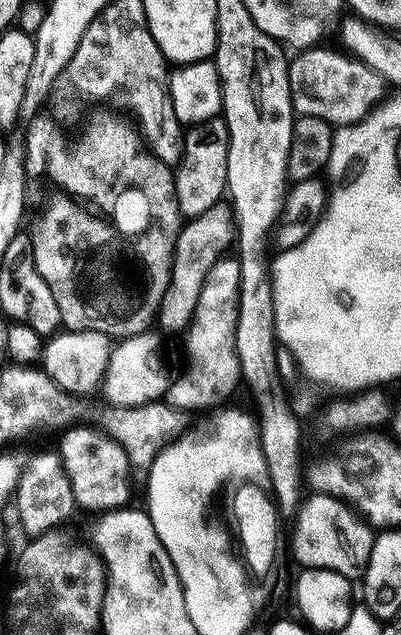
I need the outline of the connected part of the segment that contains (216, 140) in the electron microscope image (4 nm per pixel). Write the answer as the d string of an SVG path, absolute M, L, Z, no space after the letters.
M217 117L187 128L184 137L184 154L175 168L176 200L185 216L195 217L206 213L225 198L228 189L226 163L230 161L230 133L226 121Z

